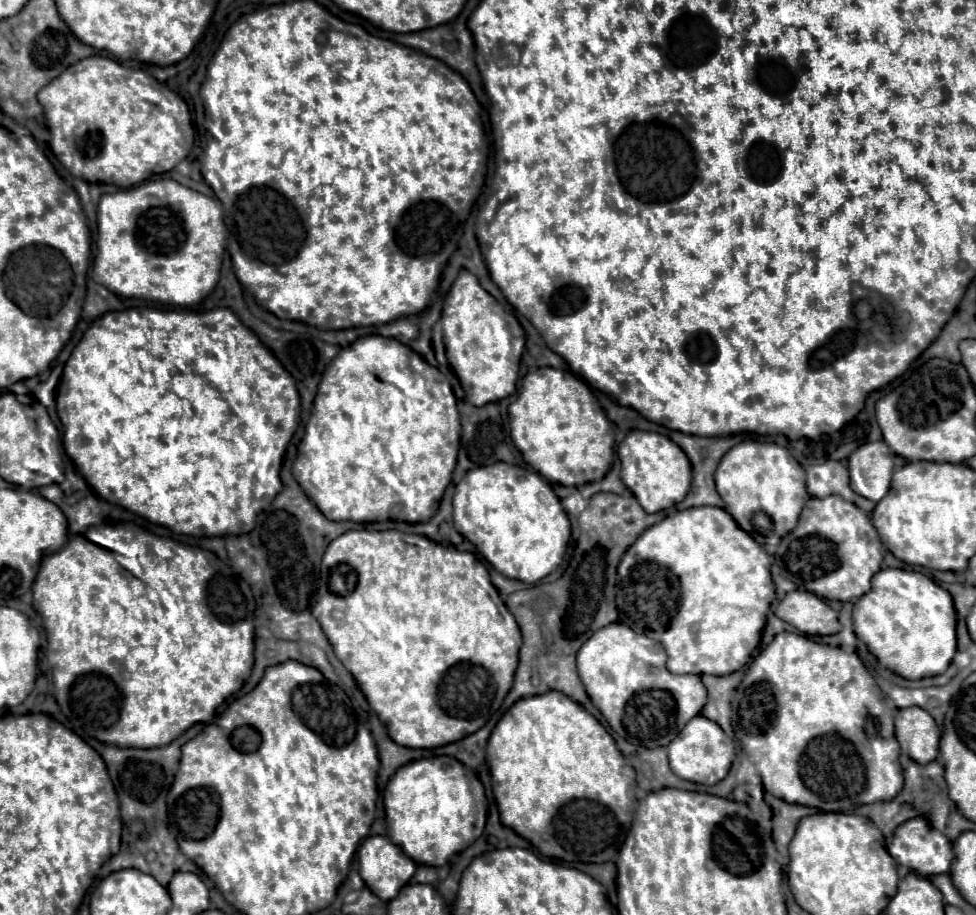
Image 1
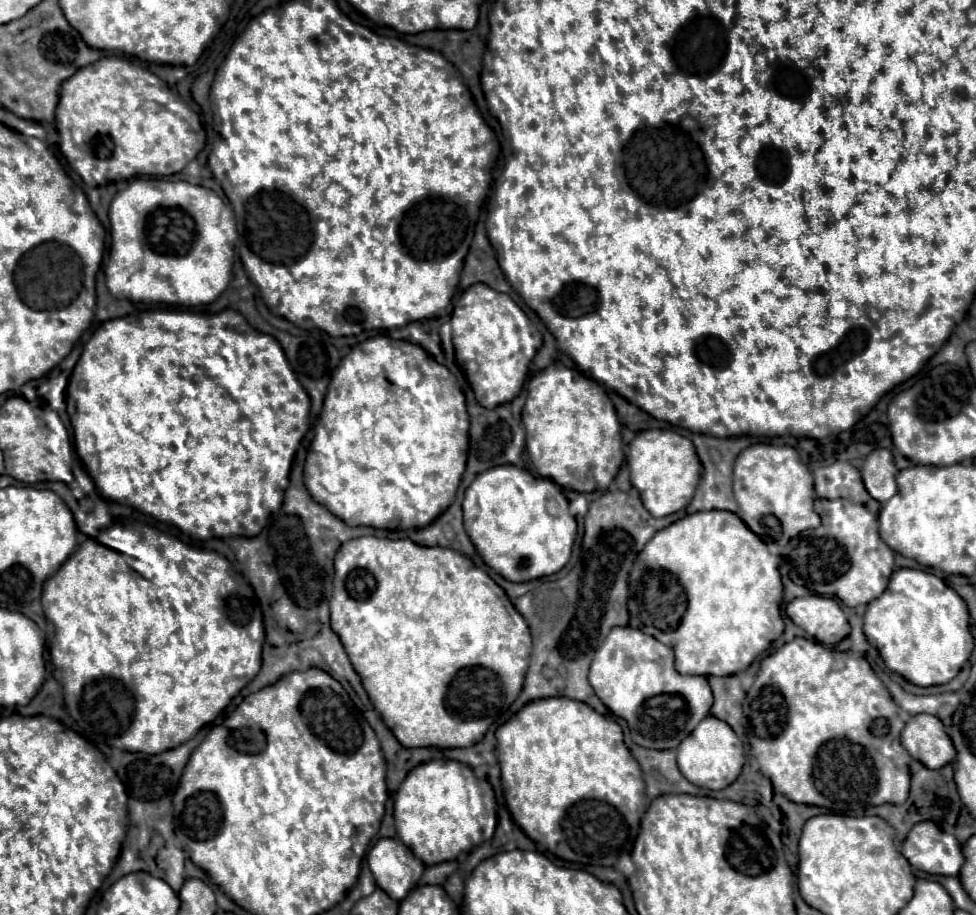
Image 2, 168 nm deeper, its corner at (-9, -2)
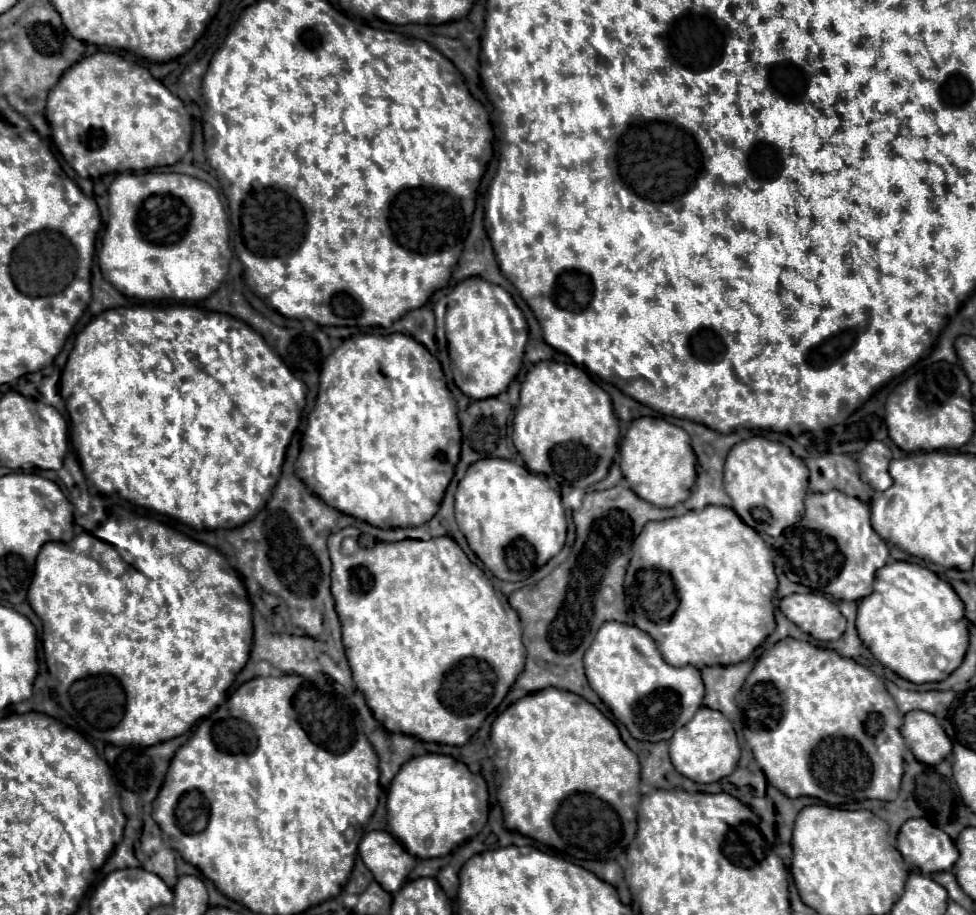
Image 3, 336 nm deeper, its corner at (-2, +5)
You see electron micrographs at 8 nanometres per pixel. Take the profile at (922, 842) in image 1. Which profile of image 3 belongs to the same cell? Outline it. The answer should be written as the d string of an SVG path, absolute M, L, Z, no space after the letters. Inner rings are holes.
M913 818L907 820L897 836L897 850L901 852L903 860L915 868L921 868L925 874L931 872L943 872L943 870L951 870L953 864L959 858L959 852L953 844L953 840L937 826L933 826L929 820L925 818Z

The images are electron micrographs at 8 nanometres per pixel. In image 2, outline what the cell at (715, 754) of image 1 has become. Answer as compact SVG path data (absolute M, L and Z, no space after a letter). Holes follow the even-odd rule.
M708 715L700 725L678 745L678 767L682 775L698 787L706 789L724 789L728 787L742 771L744 765L744 747L728 723Z

